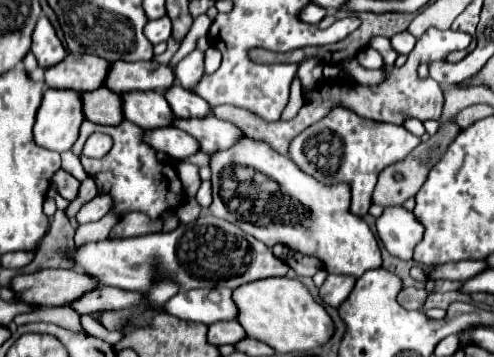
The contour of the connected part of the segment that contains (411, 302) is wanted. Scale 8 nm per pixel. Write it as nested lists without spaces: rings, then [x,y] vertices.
[[[403,287],[401,293],[397,295],[399,305],[403,305],[405,309],[421,309],[425,299],[427,299],[427,291],[425,289],[417,289],[417,287]]]

